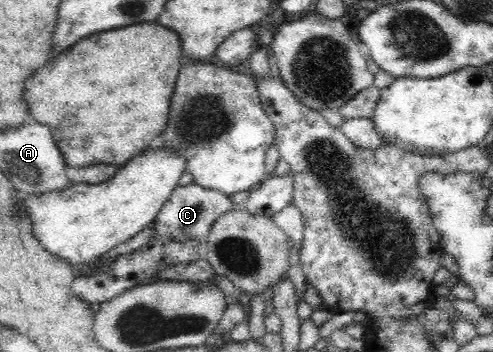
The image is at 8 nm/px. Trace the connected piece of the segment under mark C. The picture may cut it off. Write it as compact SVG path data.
M192 182L184 186L176 186L168 201L164 202L160 213L156 215L153 225L152 238L172 238L173 241L204 241L214 221L220 215L234 208L229 195L206 189Z

